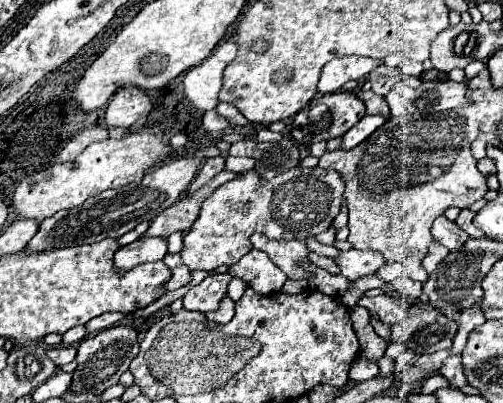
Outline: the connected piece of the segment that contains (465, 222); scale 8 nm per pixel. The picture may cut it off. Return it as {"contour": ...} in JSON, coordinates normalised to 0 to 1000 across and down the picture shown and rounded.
{"contour":[[[918,519],[915,524],[915,533],[911,533],[911,543],[907,543],[907,553],[922,568],[922,573],[930,573],[930,583],[934,588],[958,588],[958,573],[954,568],[946,568],[942,563],[942,553],[938,553],[938,543],[942,543],[942,524],[934,524],[934,519]]]}

